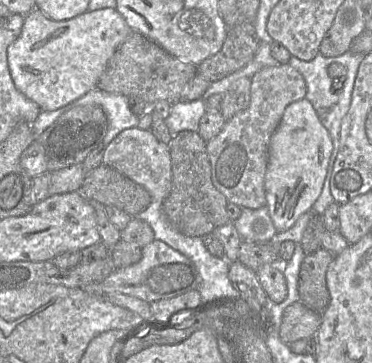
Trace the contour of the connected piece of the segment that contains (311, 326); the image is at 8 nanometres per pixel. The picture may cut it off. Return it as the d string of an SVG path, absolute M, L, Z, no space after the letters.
M301 301L294 302L283 312L279 329L280 339L285 344L310 339L316 335L321 322L322 315L308 308Z

